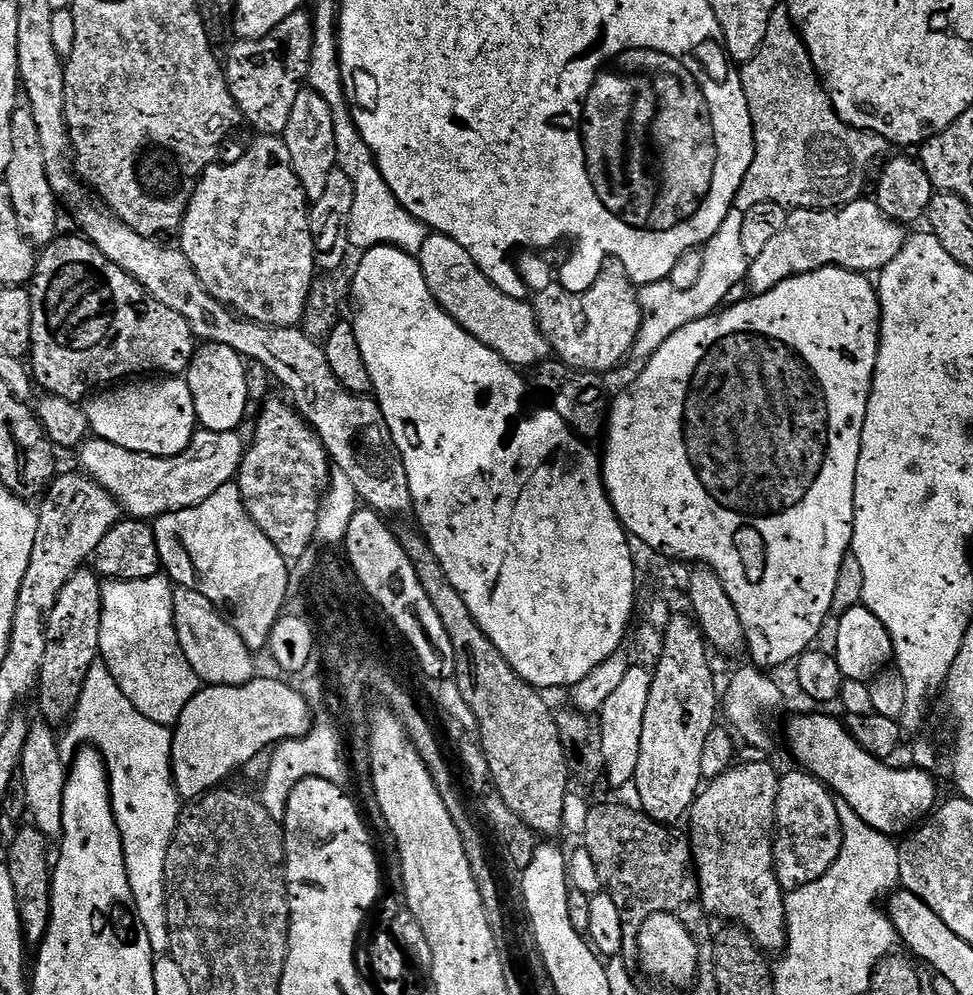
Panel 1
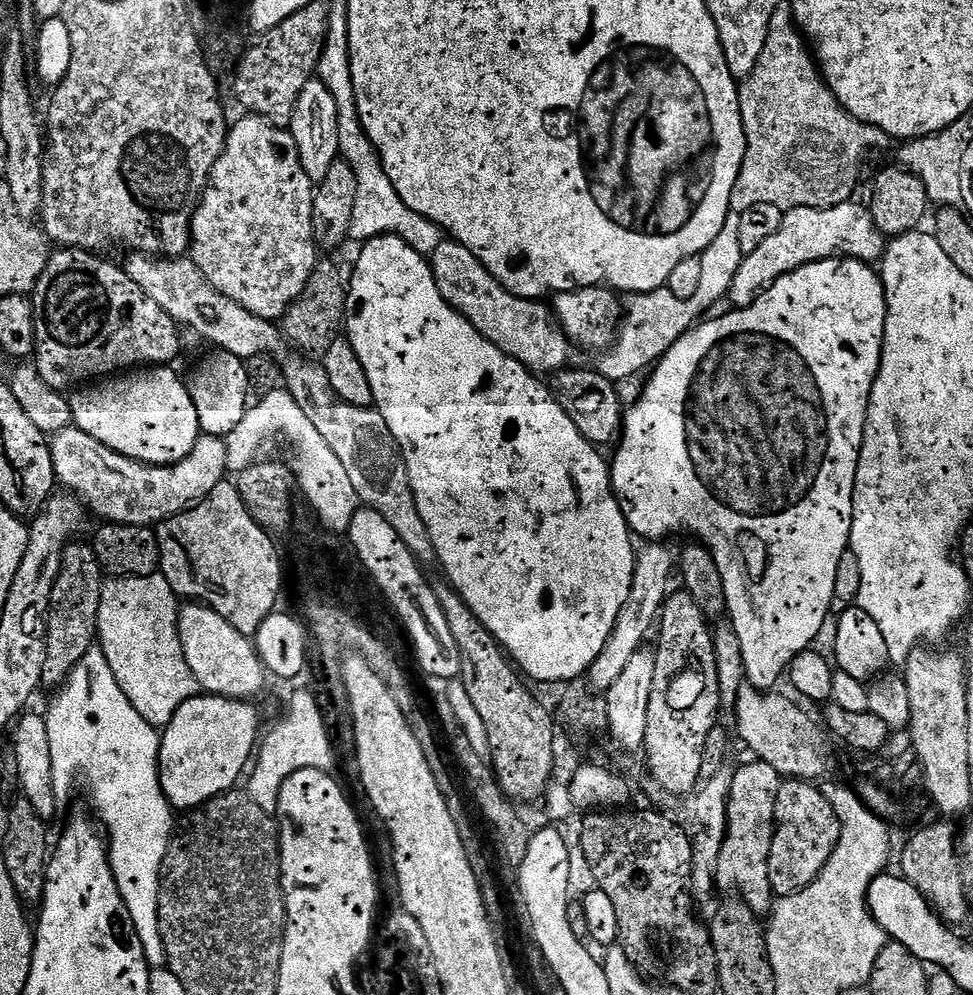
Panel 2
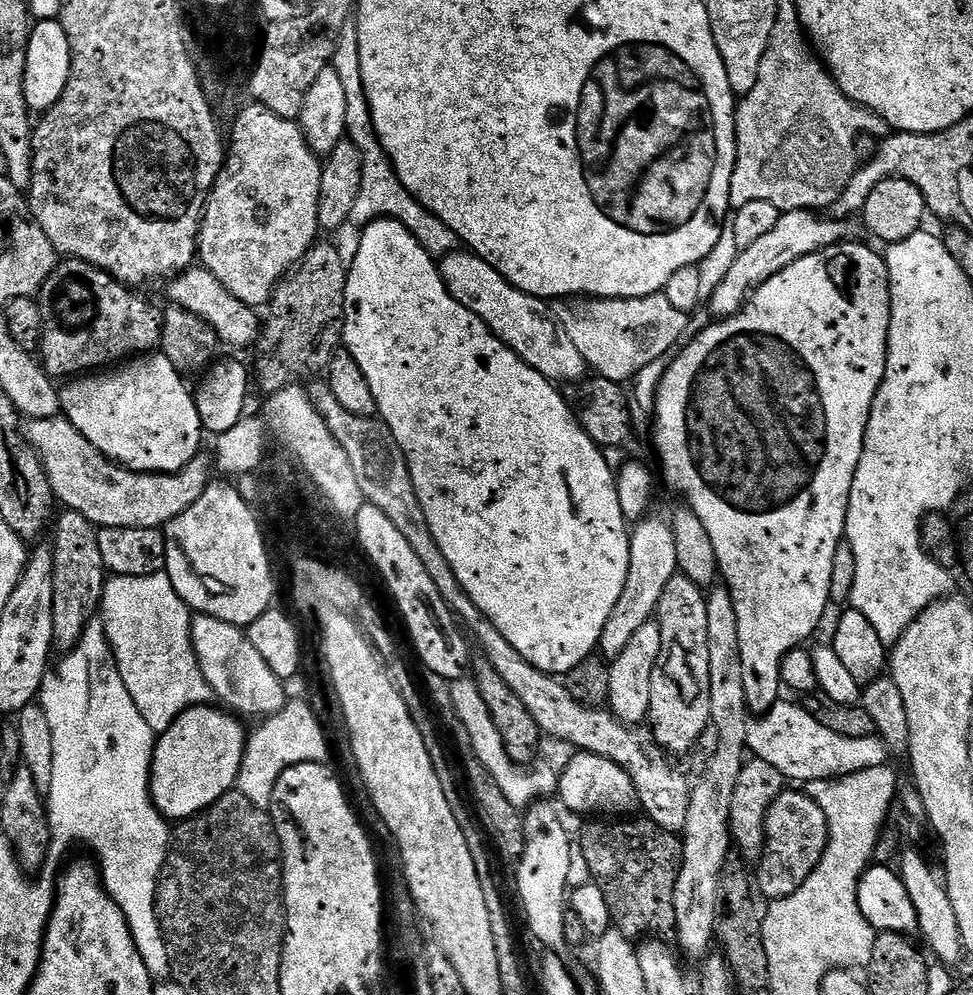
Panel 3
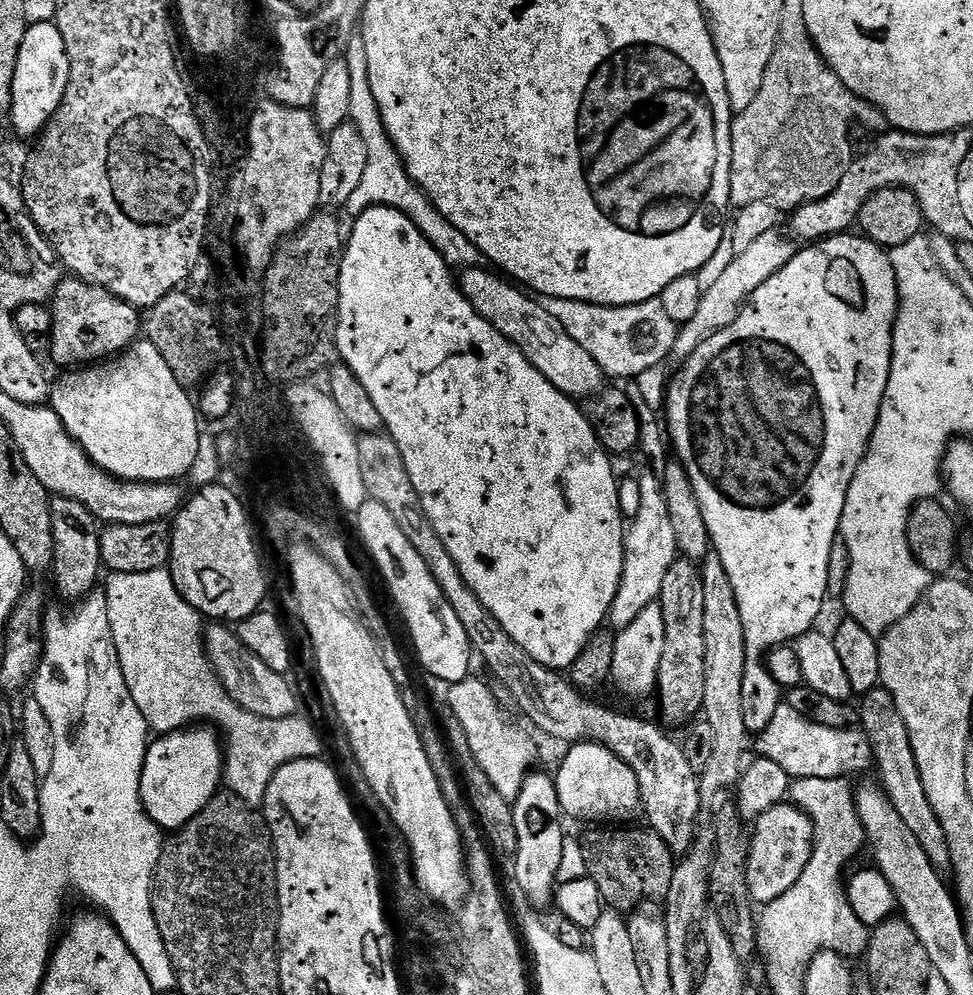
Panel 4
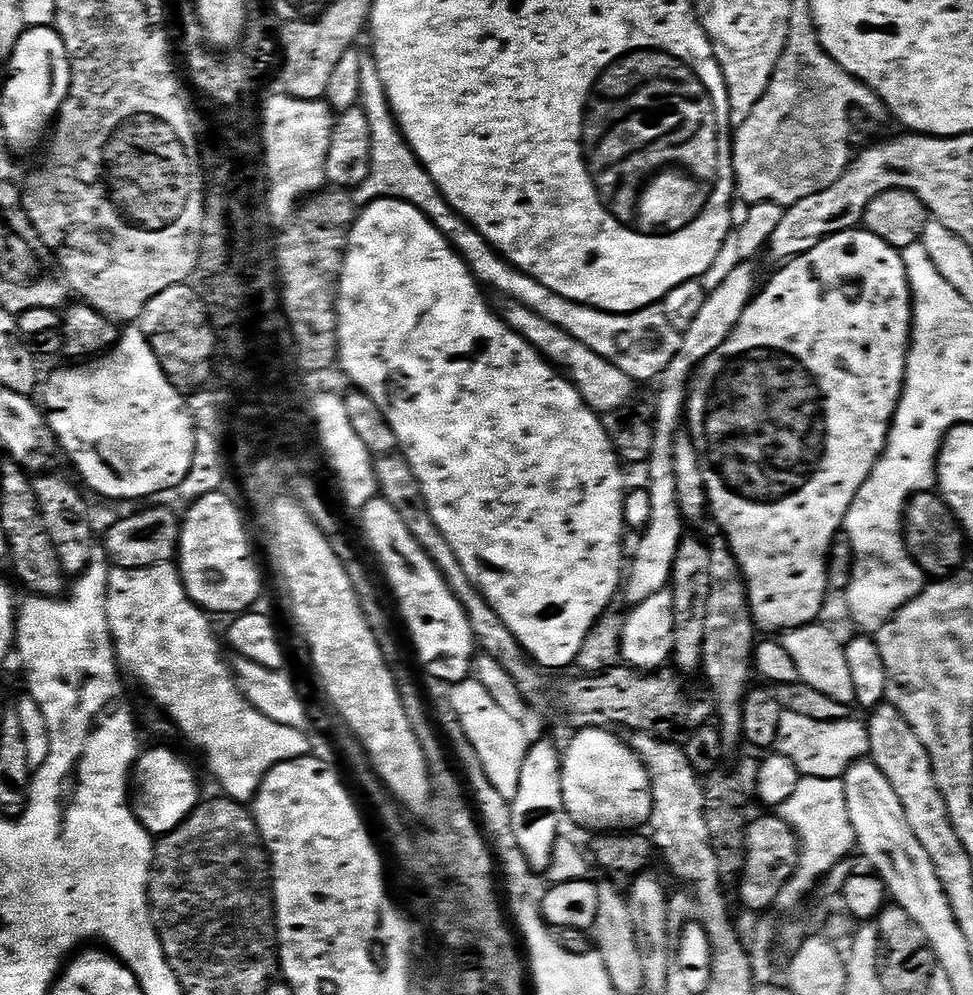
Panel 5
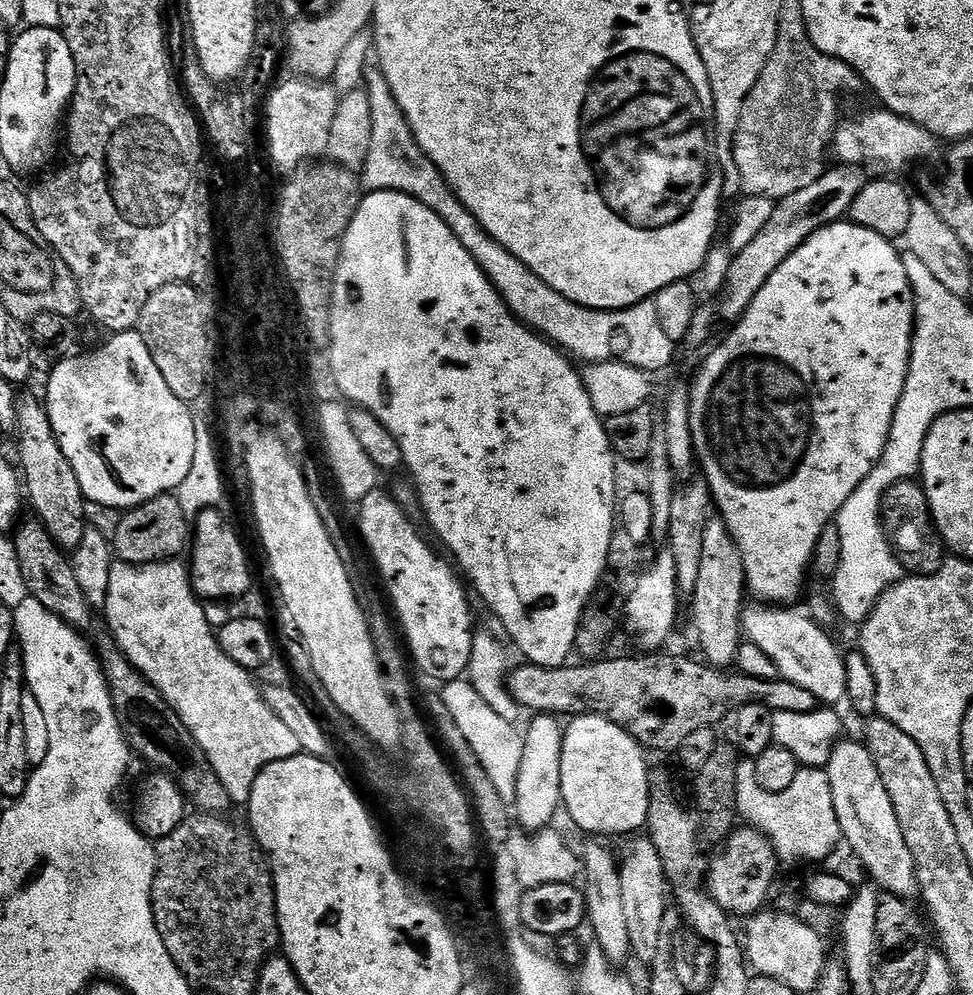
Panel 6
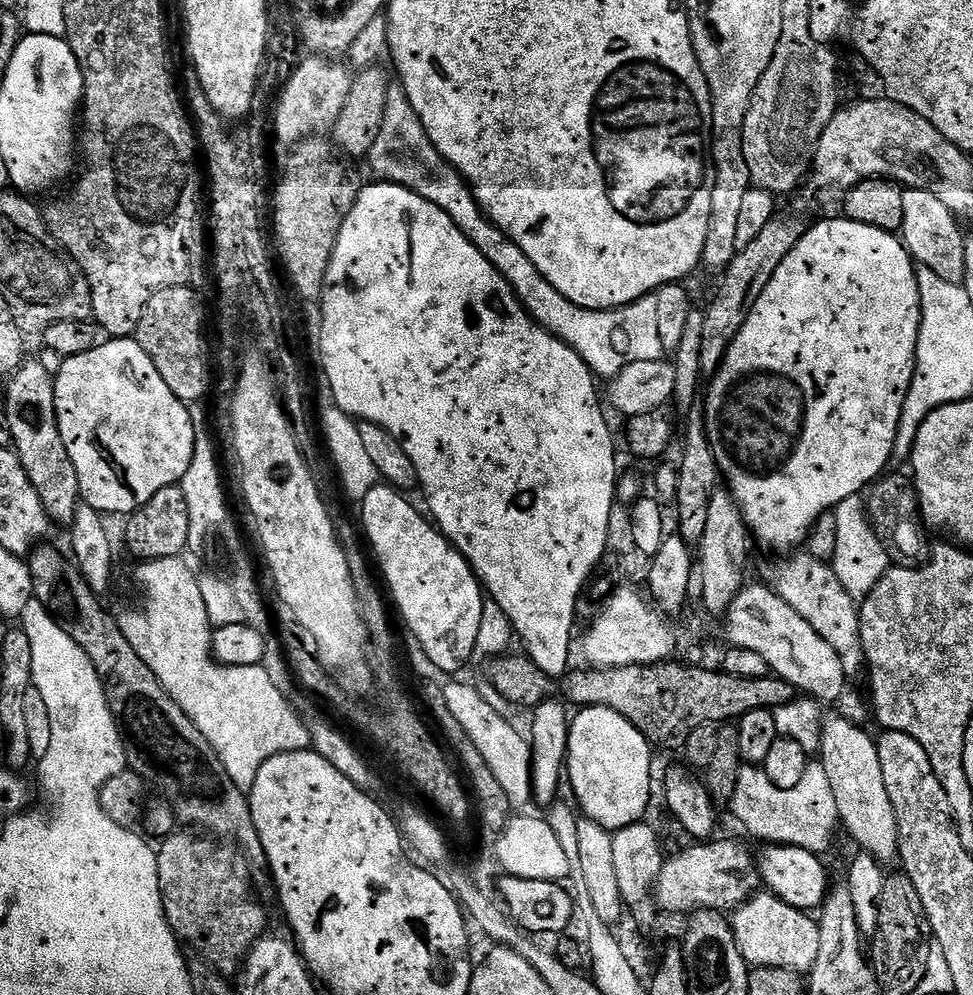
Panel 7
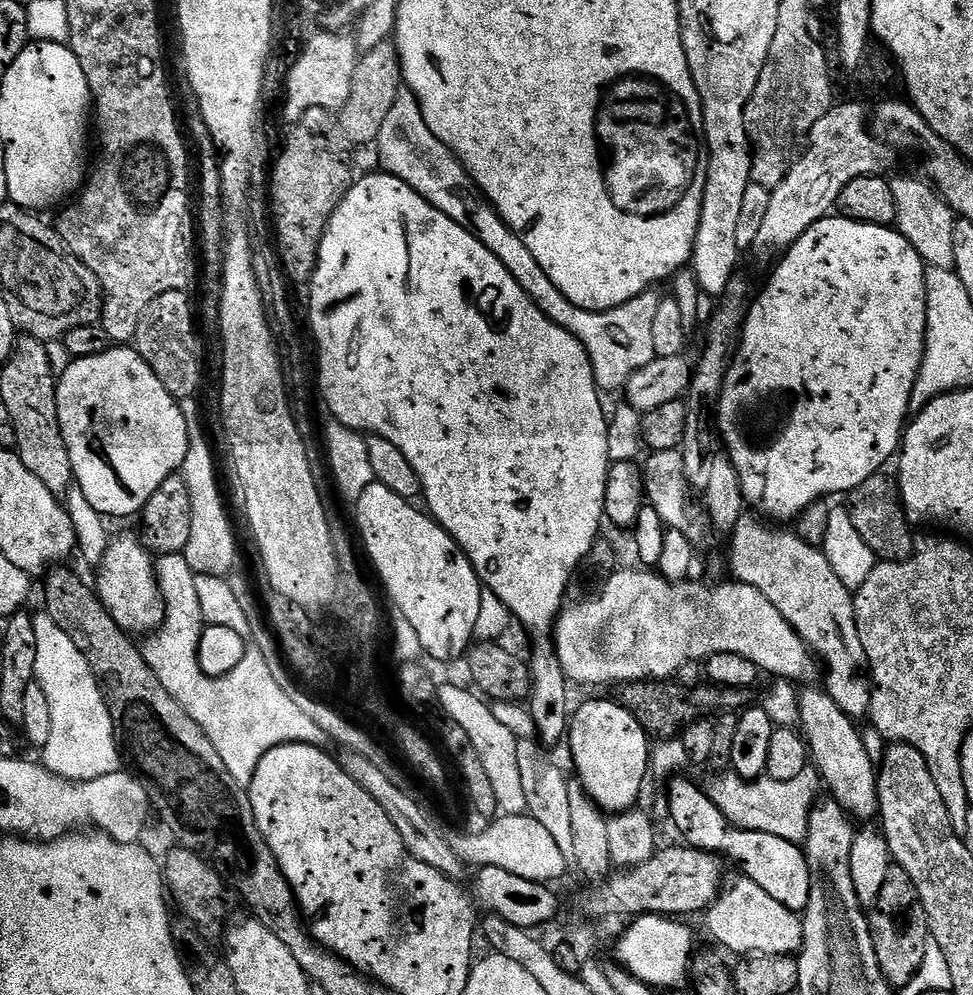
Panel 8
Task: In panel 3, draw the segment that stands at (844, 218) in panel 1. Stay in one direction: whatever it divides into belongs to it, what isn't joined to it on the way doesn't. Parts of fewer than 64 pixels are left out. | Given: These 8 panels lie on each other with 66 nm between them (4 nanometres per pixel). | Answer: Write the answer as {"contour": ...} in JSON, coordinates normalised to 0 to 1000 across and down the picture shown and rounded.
{"contour":[[[835,211],[824,213],[807,213],[800,219],[800,227],[795,227],[795,231],[790,231],[786,237],[779,239],[779,243],[774,243],[772,247],[761,250],[758,259],[754,263],[754,267],[750,267],[746,279],[742,279],[742,283],[738,283],[738,287],[734,291],[734,295],[730,299],[732,306],[733,319],[747,320],[756,314],[760,314],[769,304],[771,294],[780,289],[782,285],[787,284],[791,279],[795,279],[795,275],[800,275],[804,271],[808,271],[808,267],[812,267],[820,259],[828,259],[838,253],[844,253],[846,249],[852,249],[864,243],[872,243],[877,240],[876,229],[871,220],[867,219],[850,219],[846,221],[846,216],[840,215]]]}

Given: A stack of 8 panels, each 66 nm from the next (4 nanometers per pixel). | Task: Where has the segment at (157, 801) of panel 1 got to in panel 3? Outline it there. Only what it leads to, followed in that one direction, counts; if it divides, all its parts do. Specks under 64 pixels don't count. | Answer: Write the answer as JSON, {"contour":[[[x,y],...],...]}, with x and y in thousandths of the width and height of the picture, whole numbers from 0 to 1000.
{"contour":[[[97,621],[86,631],[84,641],[72,653],[65,656],[62,668],[48,674],[42,686],[39,707],[51,726],[51,738],[55,738],[55,778],[51,790],[47,794],[47,811],[49,813],[49,825],[51,826],[51,838],[53,845],[49,851],[49,864],[62,864],[77,848],[86,847],[101,865],[102,878],[105,881],[107,893],[110,894],[115,906],[122,911],[127,920],[127,925],[136,936],[136,948],[140,950],[142,959],[146,959],[146,967],[150,967],[150,975],[157,983],[169,983],[176,978],[177,968],[175,959],[171,955],[169,940],[164,934],[164,928],[160,922],[160,885],[164,882],[164,875],[169,872],[169,863],[173,860],[175,847],[175,828],[164,819],[164,815],[156,809],[156,793],[154,791],[154,777],[156,775],[156,753],[158,751],[158,738],[154,730],[150,730],[150,722],[142,718],[142,710],[138,710],[138,702],[134,702],[134,693],[129,693],[129,685],[125,685],[125,677],[121,677],[119,662],[115,651],[111,648],[111,639],[107,636],[106,622]]]}

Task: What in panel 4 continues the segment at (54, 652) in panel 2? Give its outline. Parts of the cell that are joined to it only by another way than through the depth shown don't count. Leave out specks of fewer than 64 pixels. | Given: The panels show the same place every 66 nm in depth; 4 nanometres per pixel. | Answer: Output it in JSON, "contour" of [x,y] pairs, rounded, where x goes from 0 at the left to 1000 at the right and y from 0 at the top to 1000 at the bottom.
{"contour":[[[67,498],[53,503],[51,525],[55,529],[55,561],[51,580],[58,586],[58,595],[66,603],[81,605],[100,590],[99,582],[105,576],[103,565],[103,537],[101,524],[84,505],[76,505]]]}

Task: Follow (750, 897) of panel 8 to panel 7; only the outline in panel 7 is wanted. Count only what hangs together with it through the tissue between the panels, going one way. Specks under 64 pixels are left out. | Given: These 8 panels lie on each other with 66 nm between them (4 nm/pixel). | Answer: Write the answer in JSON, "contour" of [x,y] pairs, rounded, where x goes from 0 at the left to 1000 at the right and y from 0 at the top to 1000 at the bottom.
{"contour":[[[785,894],[755,914],[750,928],[758,955],[773,973],[807,973],[830,979],[839,969],[843,950],[843,930],[830,921],[827,914],[812,911]]]}

